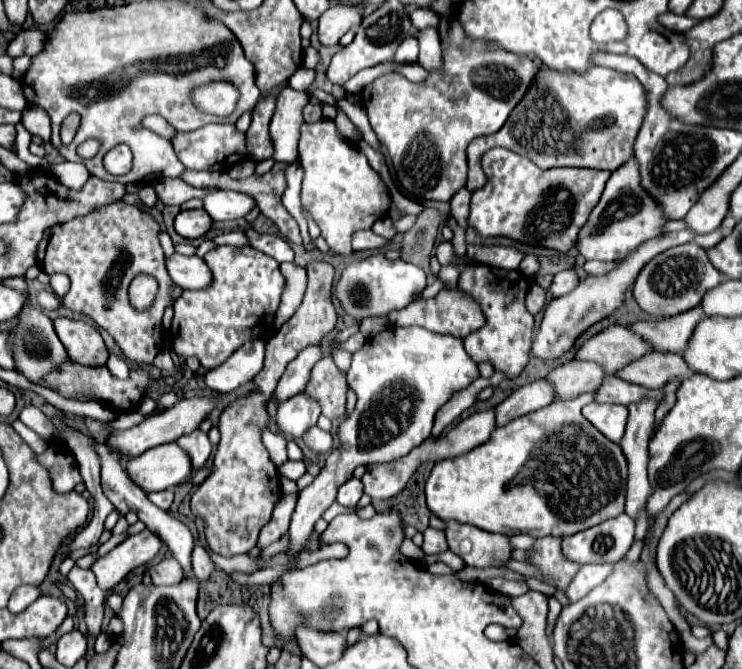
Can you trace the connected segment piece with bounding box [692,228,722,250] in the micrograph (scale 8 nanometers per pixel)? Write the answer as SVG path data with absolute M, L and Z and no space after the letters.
M720 228L712 230L712 234L698 234L696 238L692 238L692 242L700 244L704 250L708 250L708 248L716 246L720 240L722 240L722 230L720 230Z

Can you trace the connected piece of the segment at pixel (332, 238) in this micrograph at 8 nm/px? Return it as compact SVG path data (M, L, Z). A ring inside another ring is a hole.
M322 118L314 124L304 124L298 150L298 160L304 168L302 204L314 216L326 244L334 252L350 256L352 234L358 230L370 230L376 220L388 214L388 208L392 204L392 200L388 198L388 188L384 186L384 182L380 182L380 174L376 174L376 170L368 166L366 156L338 134L332 120Z

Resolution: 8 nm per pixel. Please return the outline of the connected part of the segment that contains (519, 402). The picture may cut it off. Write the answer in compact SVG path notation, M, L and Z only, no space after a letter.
M536 380L532 384L526 384L518 390L514 390L502 404L498 404L496 410L496 426L504 426L514 418L520 418L528 412L540 410L548 406L554 400L552 386L546 380Z

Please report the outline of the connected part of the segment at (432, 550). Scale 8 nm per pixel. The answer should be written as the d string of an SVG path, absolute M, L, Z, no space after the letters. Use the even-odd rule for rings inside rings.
M428 528L424 532L424 544L422 544L422 550L430 556L430 554L440 554L444 550L448 550L448 544L446 544L446 534L440 532L440 530L434 530L434 528Z

